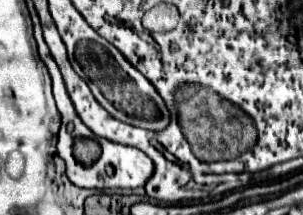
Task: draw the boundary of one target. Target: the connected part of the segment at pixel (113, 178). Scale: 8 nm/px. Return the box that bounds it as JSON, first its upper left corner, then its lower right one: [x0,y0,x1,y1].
[62,139,154,189]

